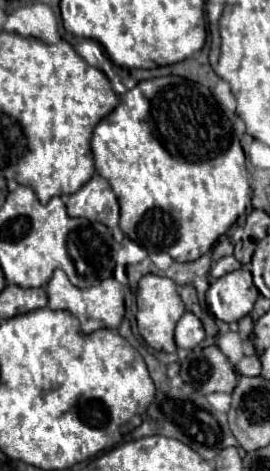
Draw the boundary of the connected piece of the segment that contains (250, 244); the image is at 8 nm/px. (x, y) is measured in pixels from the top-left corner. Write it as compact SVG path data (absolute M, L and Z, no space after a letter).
M244 239L244 241L238 241L234 246L234 257L240 259L244 265L250 265L250 259L252 259L252 253L254 253L254 241L250 239Z

